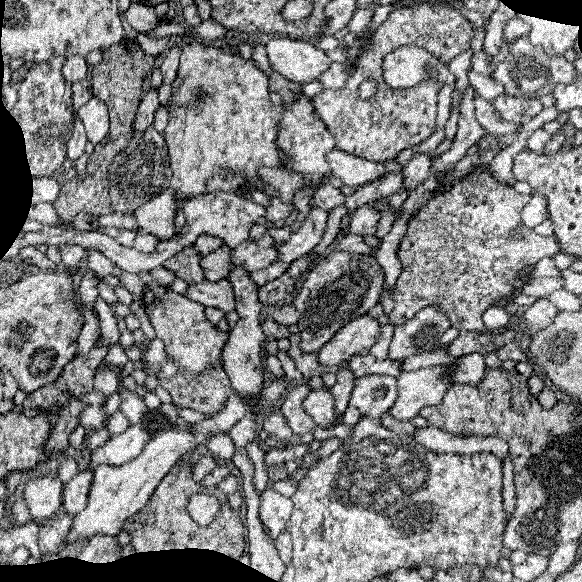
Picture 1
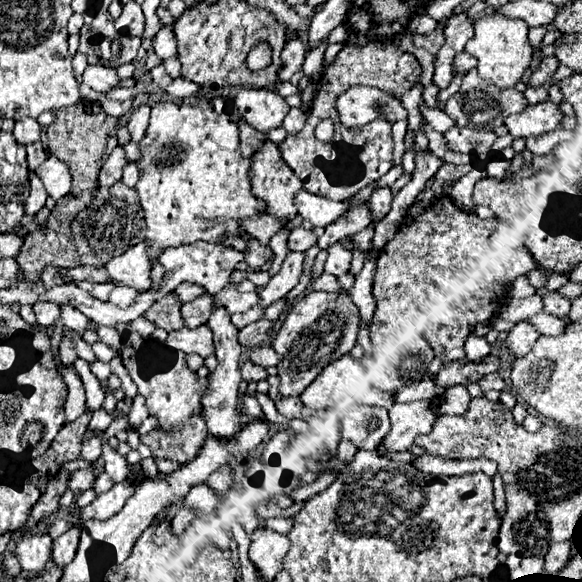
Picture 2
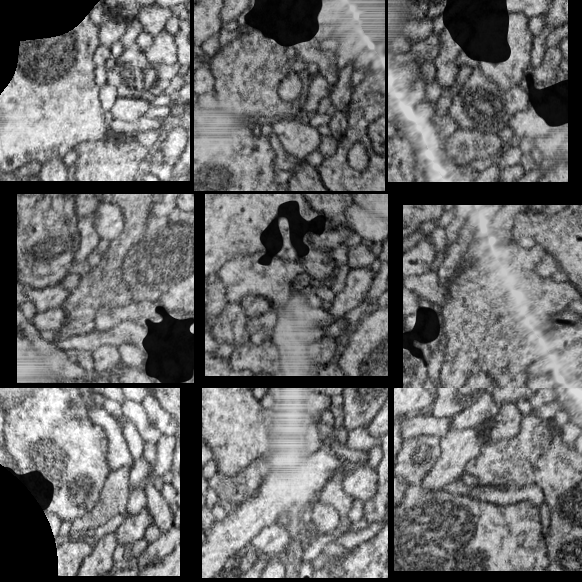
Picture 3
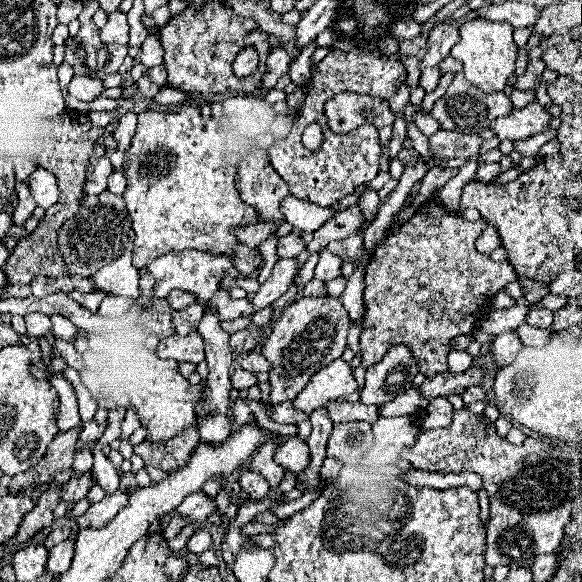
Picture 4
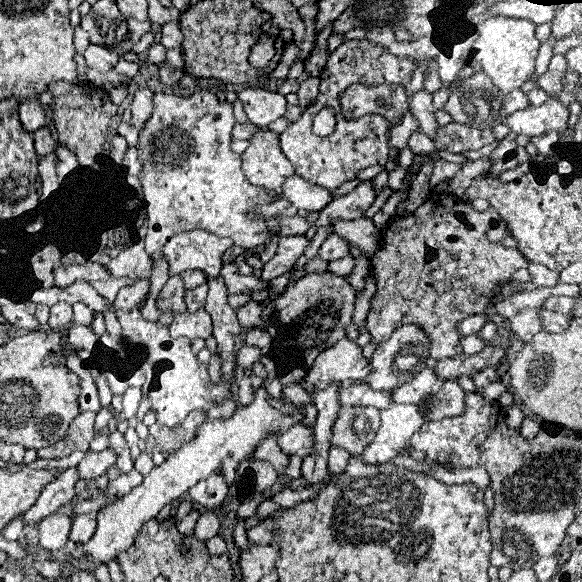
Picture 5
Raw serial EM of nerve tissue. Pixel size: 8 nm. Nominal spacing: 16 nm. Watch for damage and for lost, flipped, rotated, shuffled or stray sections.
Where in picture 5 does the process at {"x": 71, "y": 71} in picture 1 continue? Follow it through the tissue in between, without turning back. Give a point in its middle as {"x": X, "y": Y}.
{"x": 33, "y": 116}

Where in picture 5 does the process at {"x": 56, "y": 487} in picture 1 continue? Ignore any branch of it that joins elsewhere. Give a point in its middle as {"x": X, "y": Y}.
{"x": 54, "y": 530}

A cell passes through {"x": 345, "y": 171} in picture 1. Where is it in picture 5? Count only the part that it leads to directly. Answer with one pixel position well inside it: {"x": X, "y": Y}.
{"x": 305, "y": 195}

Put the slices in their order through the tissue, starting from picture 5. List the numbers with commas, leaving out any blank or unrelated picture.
5, 3, 4, 2, 1

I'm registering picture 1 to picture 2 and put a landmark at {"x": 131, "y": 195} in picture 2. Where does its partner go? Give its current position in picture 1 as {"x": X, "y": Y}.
{"x": 159, "y": 139}

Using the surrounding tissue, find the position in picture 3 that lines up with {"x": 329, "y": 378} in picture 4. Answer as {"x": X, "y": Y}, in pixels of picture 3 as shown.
{"x": 401, "y": 393}

